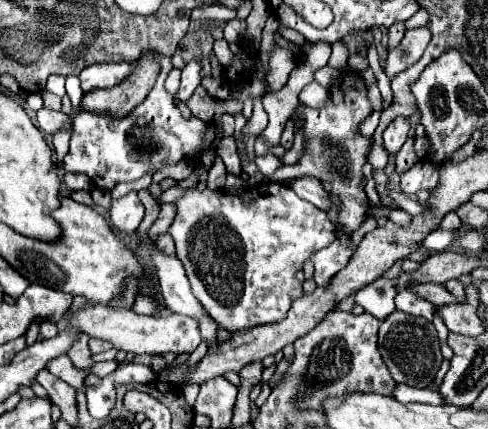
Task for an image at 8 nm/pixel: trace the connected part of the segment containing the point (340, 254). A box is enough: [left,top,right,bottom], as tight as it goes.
[312,240,352,288]

